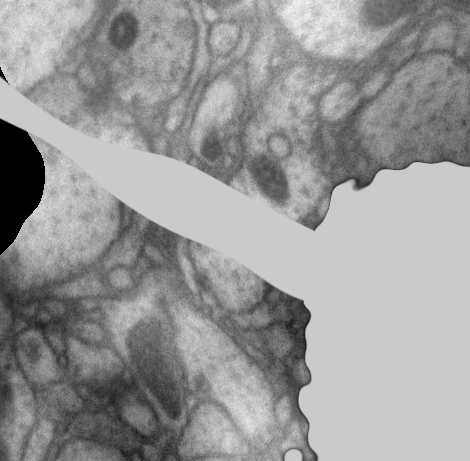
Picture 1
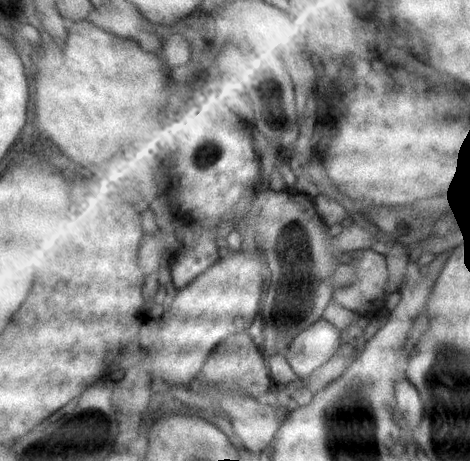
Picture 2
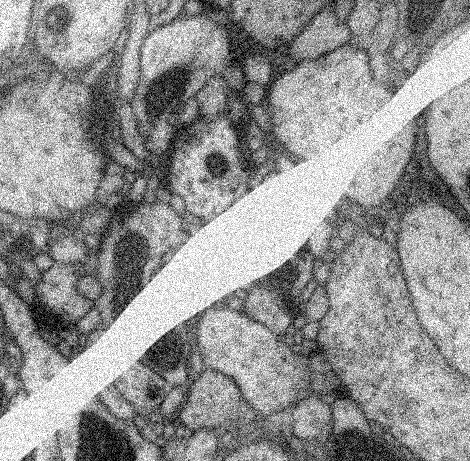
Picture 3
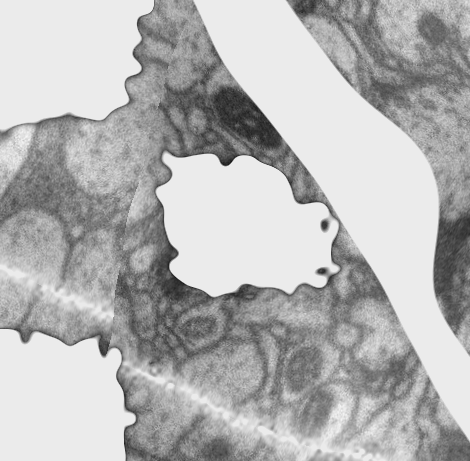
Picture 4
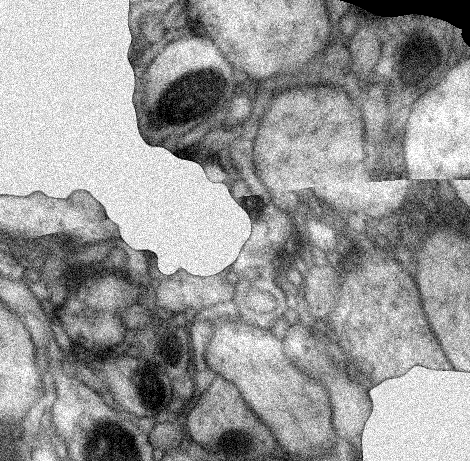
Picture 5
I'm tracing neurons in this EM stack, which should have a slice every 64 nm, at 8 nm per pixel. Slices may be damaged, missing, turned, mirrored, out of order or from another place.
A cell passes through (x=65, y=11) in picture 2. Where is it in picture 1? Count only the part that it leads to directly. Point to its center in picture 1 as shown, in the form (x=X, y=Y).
(x=440, y=35)

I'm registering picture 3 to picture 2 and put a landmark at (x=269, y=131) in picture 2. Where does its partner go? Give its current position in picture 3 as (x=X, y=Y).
(x=157, y=145)

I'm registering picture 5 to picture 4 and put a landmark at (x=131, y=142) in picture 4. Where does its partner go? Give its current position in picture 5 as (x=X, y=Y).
(x=317, y=170)

